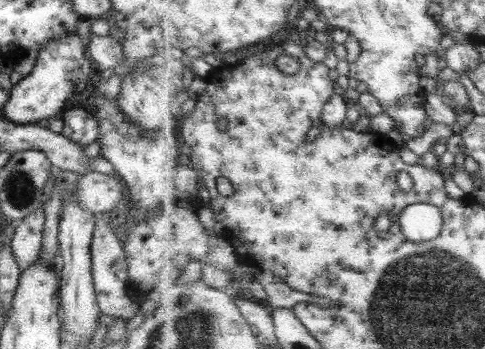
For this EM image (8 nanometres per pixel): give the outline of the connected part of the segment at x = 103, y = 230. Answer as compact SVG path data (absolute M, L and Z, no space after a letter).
M100 212L95 216L92 237L89 243L91 257L91 278L98 311L103 315L124 321L134 318L141 309L137 302L132 302L126 293L127 263L121 241L114 234L109 224L109 212Z

